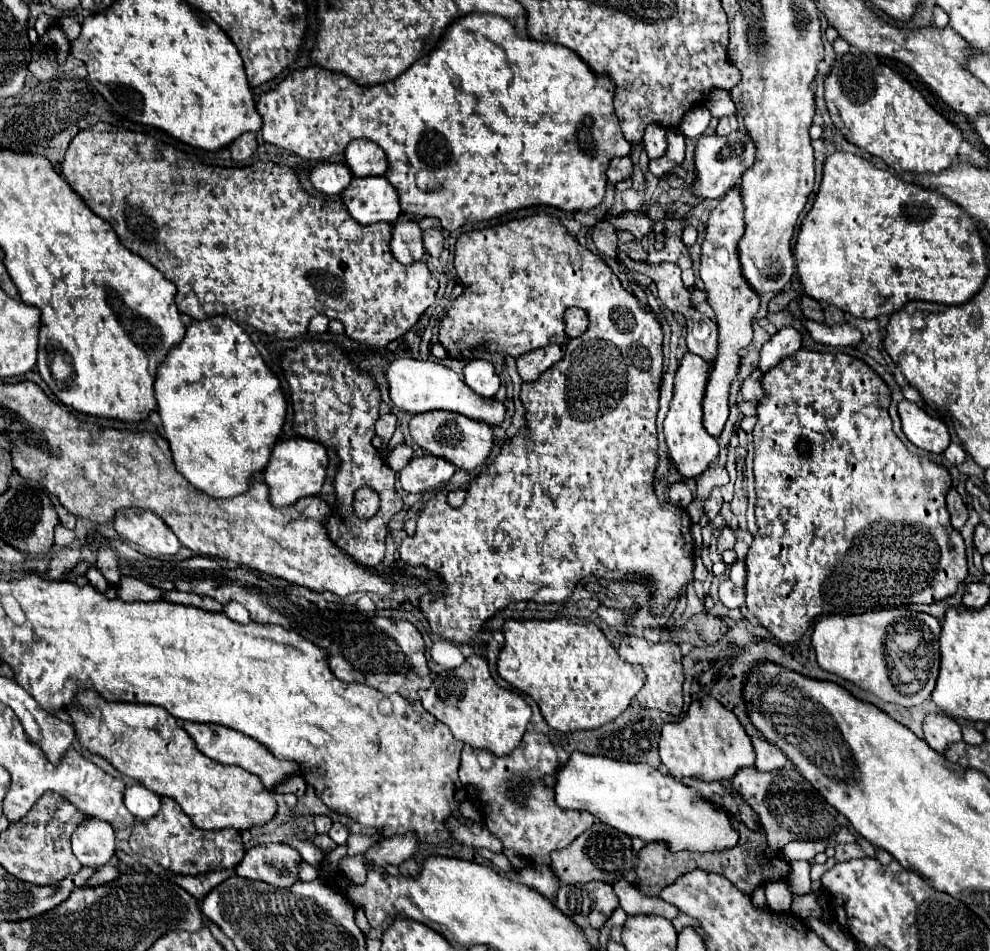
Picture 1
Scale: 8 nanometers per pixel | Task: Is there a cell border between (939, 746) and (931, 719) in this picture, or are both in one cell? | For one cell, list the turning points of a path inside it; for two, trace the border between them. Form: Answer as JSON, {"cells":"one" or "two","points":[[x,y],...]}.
{"cells":"one","points":[[940,742]]}

